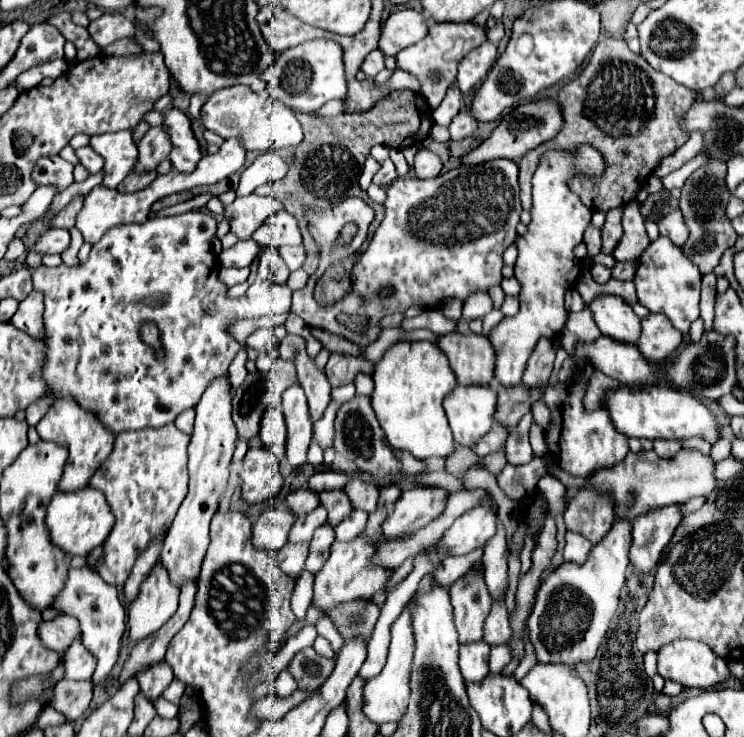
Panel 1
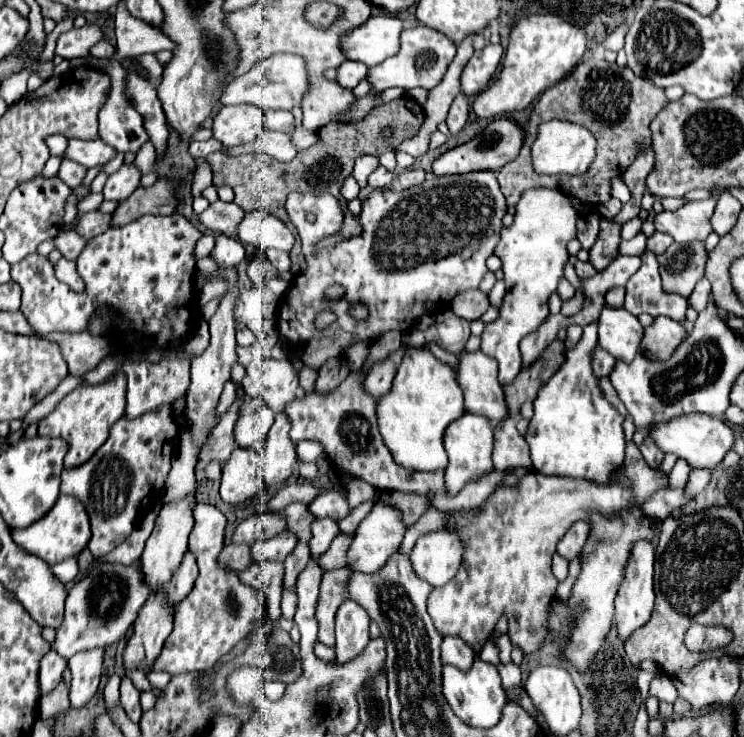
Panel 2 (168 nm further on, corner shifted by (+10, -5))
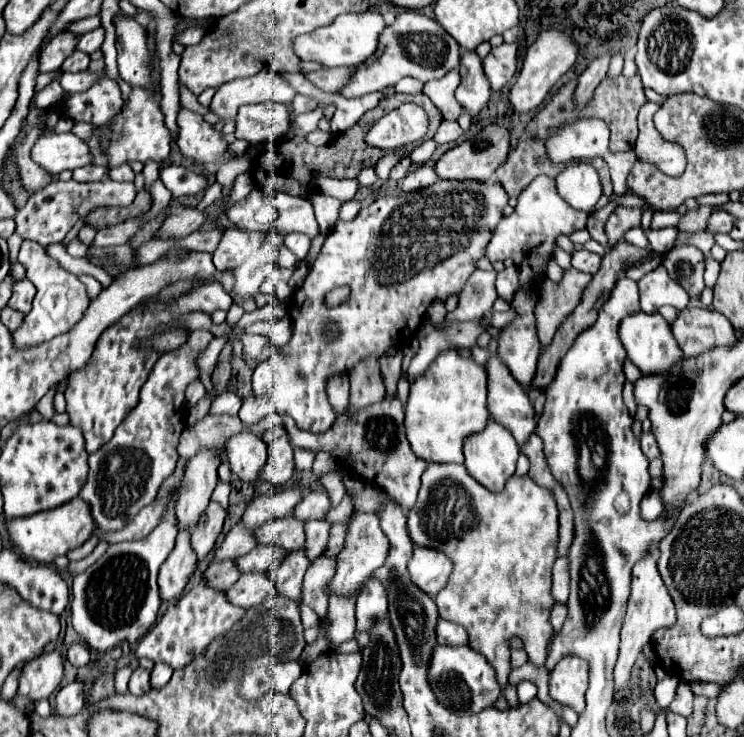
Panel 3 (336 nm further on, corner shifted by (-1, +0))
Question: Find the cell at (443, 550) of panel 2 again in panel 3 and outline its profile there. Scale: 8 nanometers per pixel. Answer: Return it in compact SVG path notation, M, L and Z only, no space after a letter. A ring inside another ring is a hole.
M417 546L409 560L407 570L411 574L411 582L415 582L419 590L433 598L447 584L453 564L443 552Z

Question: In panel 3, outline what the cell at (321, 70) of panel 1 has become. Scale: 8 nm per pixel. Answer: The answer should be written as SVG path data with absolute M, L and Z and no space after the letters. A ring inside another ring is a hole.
M261 70L251 78L237 78L219 86L209 108L221 120L229 120L235 118L239 106L243 104L261 104L271 100L291 104L295 94L297 92L283 80L281 74Z

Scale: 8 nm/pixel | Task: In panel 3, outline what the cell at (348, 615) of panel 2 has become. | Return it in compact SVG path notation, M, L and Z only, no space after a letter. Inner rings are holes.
M371 578L363 592L357 598L357 628L369 630L375 620L381 620L387 616L387 590L385 586Z

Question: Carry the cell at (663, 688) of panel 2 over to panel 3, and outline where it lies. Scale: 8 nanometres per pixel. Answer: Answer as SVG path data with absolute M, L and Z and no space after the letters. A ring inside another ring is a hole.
M691 682L693 694L703 694L709 698L717 698L717 694L721 694L721 684L715 682Z

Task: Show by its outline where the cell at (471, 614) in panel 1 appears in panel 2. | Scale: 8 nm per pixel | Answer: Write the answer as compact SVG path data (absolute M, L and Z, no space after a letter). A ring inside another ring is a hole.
M634 443L626 445L626 459L620 469L614 471L608 483L594 483L588 479L572 479L572 477L548 477L540 475L536 471L528 473L520 479L520 485L516 489L504 487L502 483L496 485L494 493L484 503L482 511L454 511L450 527L460 533L460 537L466 543L466 553L462 559L462 565L452 581L448 581L444 587L434 589L428 597L428 613L436 625L436 629L442 635L452 635L464 639L474 651L480 651L482 645L488 641L494 625L498 623L500 615L508 615L508 637L514 641L524 653L532 653L540 647L540 643L546 639L546 615L548 605L552 601L552 595L556 593L558 579L552 575L550 561L556 553L556 543L560 537L568 531L572 523L578 519L590 521L590 511L602 513L604 517L614 517L624 509L642 507L646 499L656 495L662 489L670 489L668 473L656 471L646 465L646 461L640 455L640 449Z

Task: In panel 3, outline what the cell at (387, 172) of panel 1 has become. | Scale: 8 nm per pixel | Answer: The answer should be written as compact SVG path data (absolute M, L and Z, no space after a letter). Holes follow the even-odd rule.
M405 156L405 158L401 158L395 166L393 166L393 170L391 170L391 178L393 180L401 180L401 178L405 178L407 174L409 174L409 170L411 170L411 158L409 156Z

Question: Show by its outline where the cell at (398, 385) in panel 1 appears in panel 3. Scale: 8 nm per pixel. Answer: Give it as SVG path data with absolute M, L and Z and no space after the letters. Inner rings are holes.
M457 350L441 352L433 360L429 370L411 384L409 400L405 406L405 428L407 428L407 438L417 458L423 458L427 462L441 462L441 464L443 462L463 464L465 438L485 430L489 418L491 414L487 410L487 372L483 366L475 364L471 358L459 356Z

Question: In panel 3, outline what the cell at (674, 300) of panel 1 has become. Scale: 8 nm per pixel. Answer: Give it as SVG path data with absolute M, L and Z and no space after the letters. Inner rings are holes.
M663 266L645 274L639 280L639 292L641 292L641 310L647 314L657 312L665 304L671 304L677 310L683 310L689 304L687 292L667 276L667 270Z

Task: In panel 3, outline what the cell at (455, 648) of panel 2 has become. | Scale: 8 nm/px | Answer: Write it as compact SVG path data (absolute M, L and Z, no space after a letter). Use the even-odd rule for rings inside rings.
M439 620L437 622L437 642L439 644L467 644L467 634L463 630L463 626L455 624L455 622L447 622L447 620Z

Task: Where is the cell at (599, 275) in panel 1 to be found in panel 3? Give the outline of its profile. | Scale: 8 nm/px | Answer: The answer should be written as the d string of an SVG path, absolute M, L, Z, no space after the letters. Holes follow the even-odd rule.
M577 250L577 252L573 252L571 264L573 264L573 268L577 268L581 272L595 274L601 266L601 256L593 254L593 252L587 252L587 250Z

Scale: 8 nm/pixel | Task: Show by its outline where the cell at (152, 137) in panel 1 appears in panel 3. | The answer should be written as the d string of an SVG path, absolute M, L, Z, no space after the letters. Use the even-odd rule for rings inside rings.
M109 178L101 182L87 182L87 184L81 184L75 180L69 180L69 182L53 180L49 186L45 186L37 194L31 194L25 208L17 212L15 216L17 232L25 240L35 240L41 246L49 246L49 244L61 242L65 234L77 224L77 220L87 216L91 210L111 208L111 206L129 206L133 200L135 200L133 182L113 182Z

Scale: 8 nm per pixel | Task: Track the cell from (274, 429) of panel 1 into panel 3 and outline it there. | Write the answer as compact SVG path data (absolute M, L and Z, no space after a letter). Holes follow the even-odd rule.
M247 396L243 400L243 406L239 410L239 418L245 422L245 424L253 424L253 422L259 422L261 418L265 418L267 414L275 412L275 406L263 398L263 396Z

